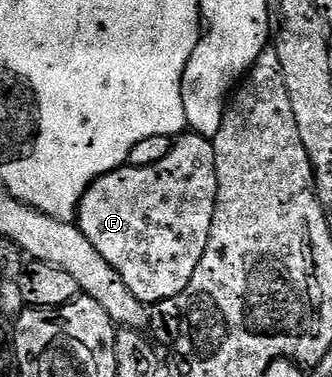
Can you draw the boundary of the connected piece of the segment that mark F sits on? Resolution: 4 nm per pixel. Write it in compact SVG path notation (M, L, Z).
M184 134L173 143L170 154L166 154L166 158L162 158L162 162L154 162L154 166L145 168L131 166L115 168L110 174L97 178L84 191L84 196L80 200L78 227L82 230L82 234L86 234L86 238L90 238L90 246L94 246L94 250L98 250L98 254L102 254L102 258L106 258L106 262L110 262L110 266L114 266L114 270L118 270L118 274L122 274L122 282L126 282L126 286L130 286L130 294L134 294L134 298L141 300L145 306L151 306L163 300L176 300L186 290L186 286L190 286L190 278L194 278L194 270L198 270L198 262L202 262L202 254L206 254L210 226L214 222L217 194L218 174L216 173L212 141L207 140L204 136Z

